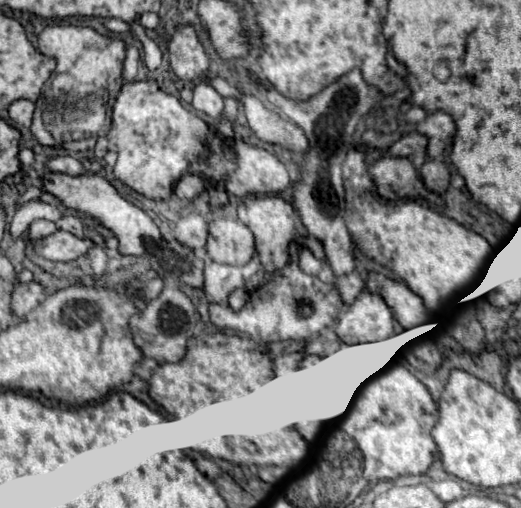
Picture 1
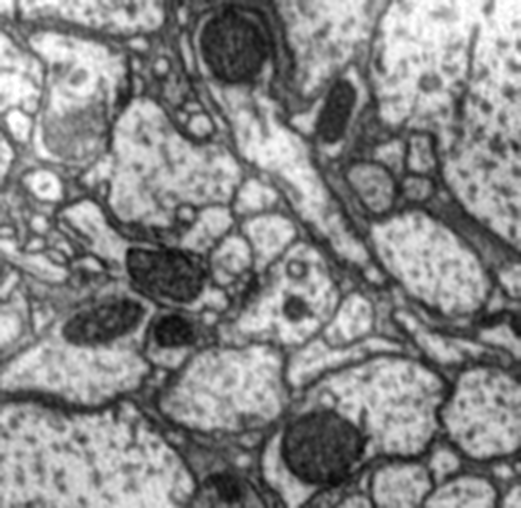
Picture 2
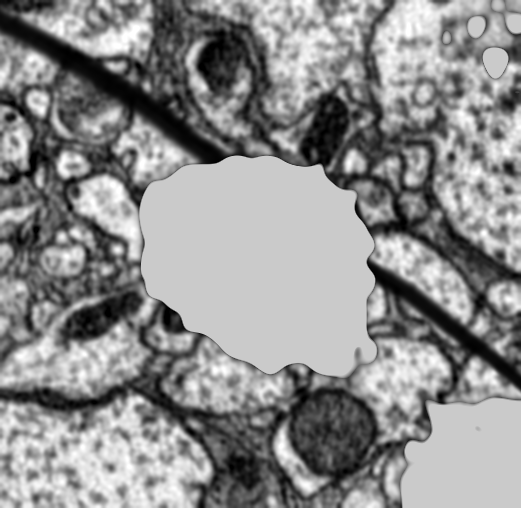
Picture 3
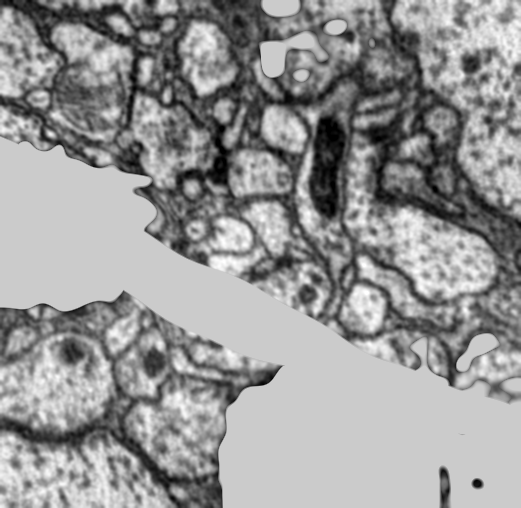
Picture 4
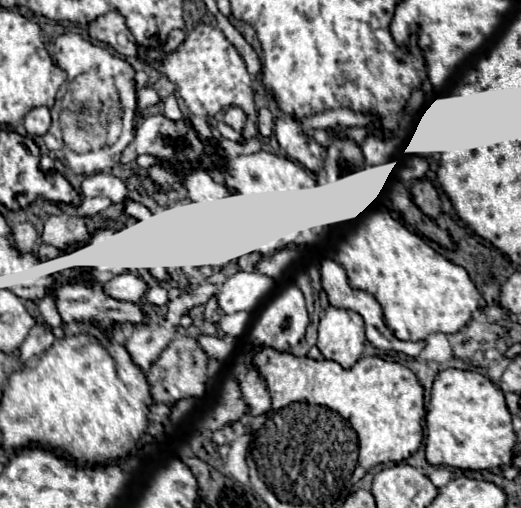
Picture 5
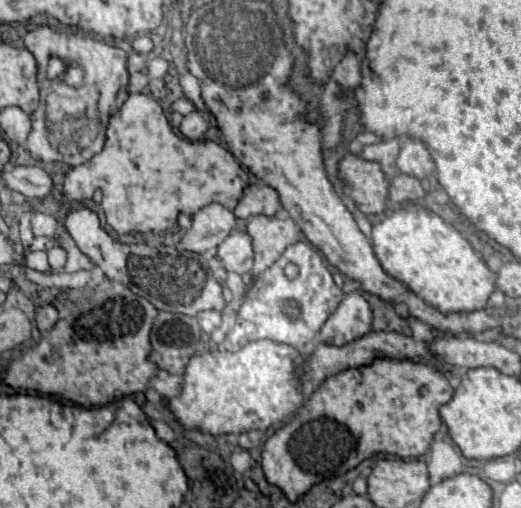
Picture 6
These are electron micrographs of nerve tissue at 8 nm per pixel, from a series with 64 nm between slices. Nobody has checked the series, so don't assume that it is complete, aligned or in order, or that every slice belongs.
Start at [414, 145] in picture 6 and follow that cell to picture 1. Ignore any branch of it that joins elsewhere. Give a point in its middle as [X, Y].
[438, 127]

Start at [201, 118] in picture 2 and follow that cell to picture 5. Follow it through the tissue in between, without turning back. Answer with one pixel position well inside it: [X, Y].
[236, 118]

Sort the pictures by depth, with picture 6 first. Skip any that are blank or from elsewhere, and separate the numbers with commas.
6, 2, 3, 1, 4, 5

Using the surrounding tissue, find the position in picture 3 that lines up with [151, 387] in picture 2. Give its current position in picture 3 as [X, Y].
[160, 374]

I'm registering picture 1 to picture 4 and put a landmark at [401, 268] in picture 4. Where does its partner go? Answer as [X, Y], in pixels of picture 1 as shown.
[408, 282]

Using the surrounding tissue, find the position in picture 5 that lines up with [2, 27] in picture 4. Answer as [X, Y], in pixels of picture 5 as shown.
[1, 36]

